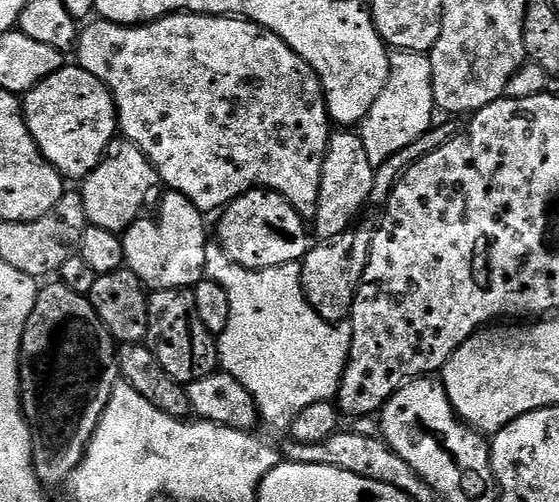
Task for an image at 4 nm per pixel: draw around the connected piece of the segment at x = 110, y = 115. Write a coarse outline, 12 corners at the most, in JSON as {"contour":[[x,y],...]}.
{"contour":[[71,63],[22,98],[41,155],[82,182],[117,137],[115,101]]}

